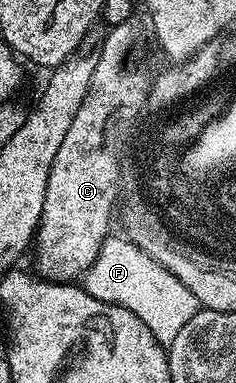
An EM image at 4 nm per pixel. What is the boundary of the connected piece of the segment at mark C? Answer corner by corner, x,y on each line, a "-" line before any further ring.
137,18
123,21
103,34
98,47
96,73
92,73
92,85
84,97
84,105
80,105
72,126
68,128
68,134
56,153
56,161
52,161
52,169
48,173
48,189
44,189
42,220
38,222
38,233
32,247
34,263
42,267
41,278
56,283
77,280
92,265
103,241
111,234
112,219
106,216
106,211
115,212
115,208
110,206
110,199
114,199
114,167
118,167
119,148
127,142
129,131
135,130
134,122
146,107
152,82
149,74
146,76
144,72
126,64
142,39
142,27
138,22

